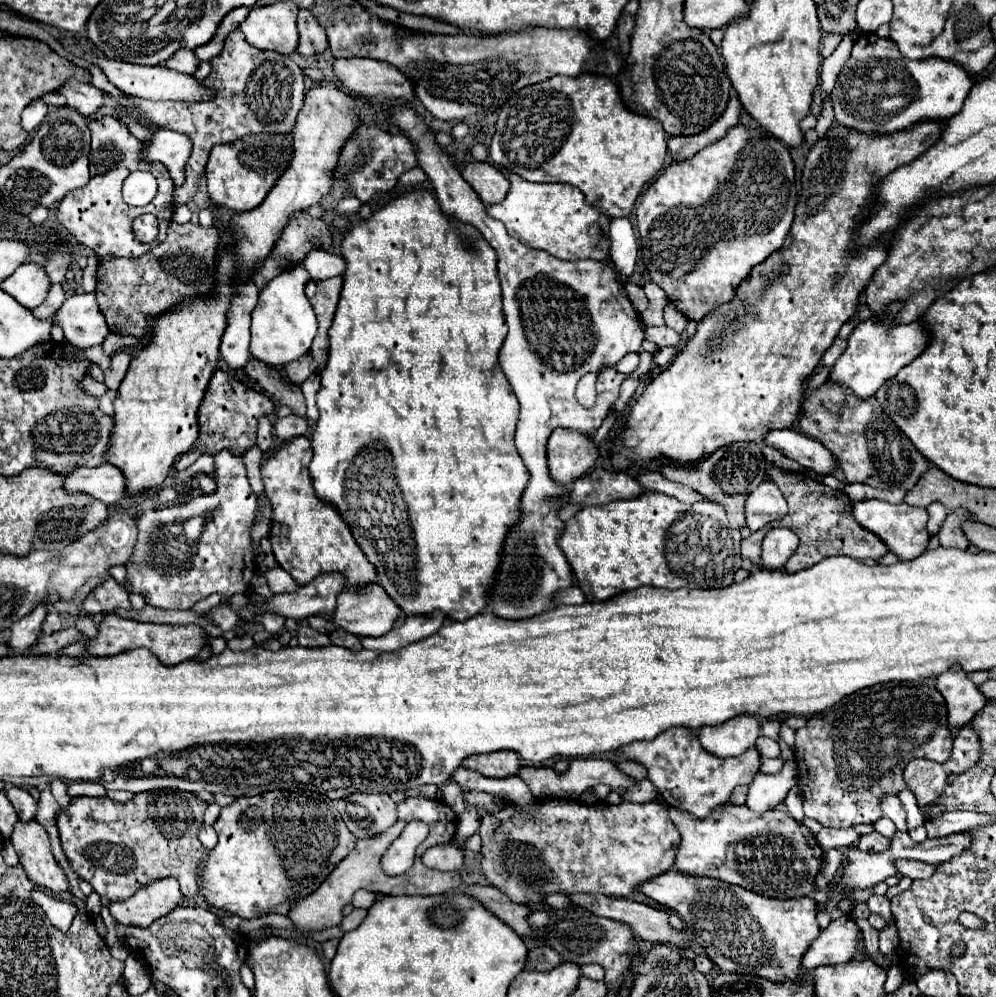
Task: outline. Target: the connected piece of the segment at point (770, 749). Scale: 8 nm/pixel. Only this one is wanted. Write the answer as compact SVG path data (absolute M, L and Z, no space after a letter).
M758 737L756 749L760 751L762 757L780 757L780 745L774 739L768 737Z

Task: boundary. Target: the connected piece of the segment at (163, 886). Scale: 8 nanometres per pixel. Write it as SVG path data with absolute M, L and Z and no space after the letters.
M164 877L150 881L124 901L108 903L108 909L112 917L122 925L148 927L152 921L164 917L176 905L180 905L180 901L182 893L178 887L178 879Z

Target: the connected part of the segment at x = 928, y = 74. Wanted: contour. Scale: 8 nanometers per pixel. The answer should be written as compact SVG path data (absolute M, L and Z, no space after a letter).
M862 33L854 41L852 55L846 61L846 65L842 67L836 87L832 91L834 115L836 115L838 123L844 123L844 125L864 131L864 133L892 133L892 131L910 127L912 123L916 123L920 119L950 119L952 115L956 115L962 109L972 85L974 85L972 75L954 61L946 61L946 59L938 59L938 57L912 61L898 51L898 47L892 39L888 39L888 37L882 39L874 33L872 35Z

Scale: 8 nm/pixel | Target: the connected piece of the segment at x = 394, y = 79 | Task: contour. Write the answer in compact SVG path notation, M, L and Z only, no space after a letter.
M334 59L334 73L344 89L376 99L414 101L414 83L394 65L376 59Z

